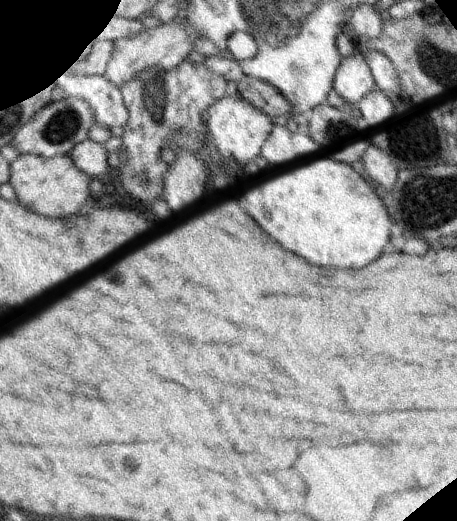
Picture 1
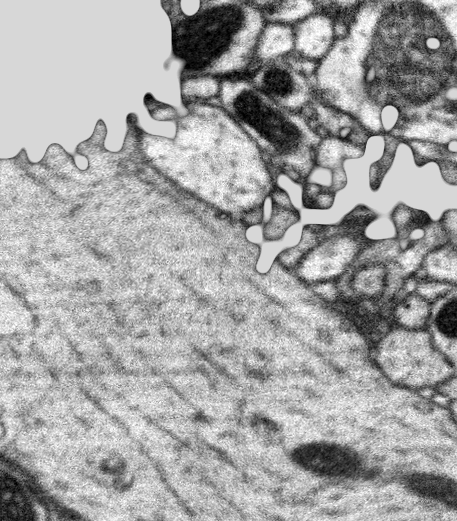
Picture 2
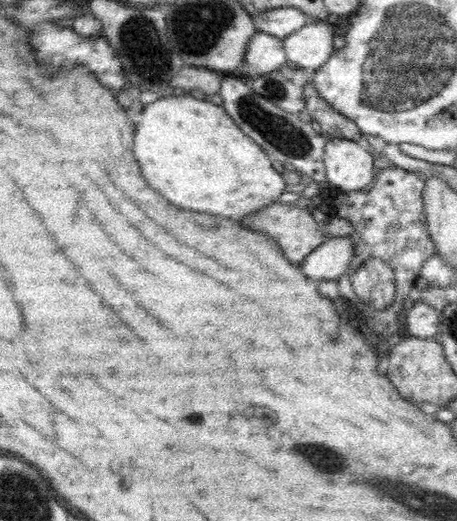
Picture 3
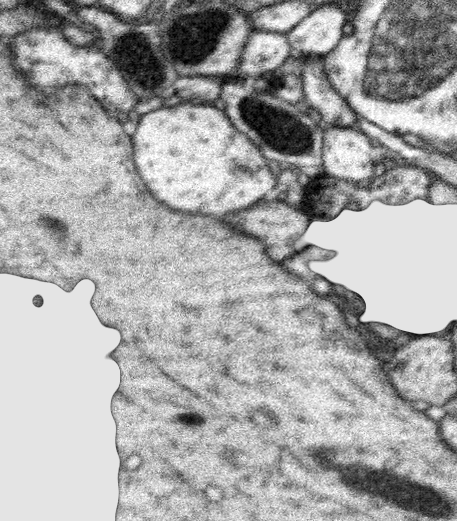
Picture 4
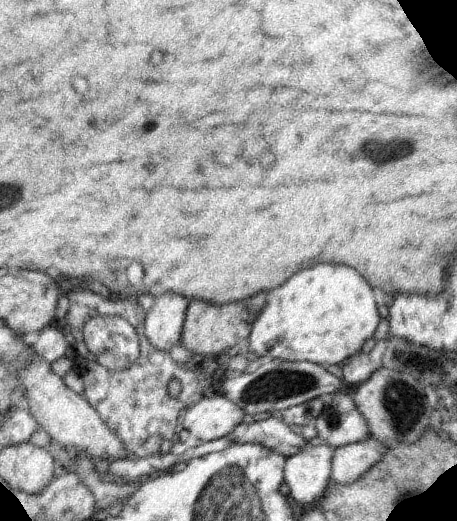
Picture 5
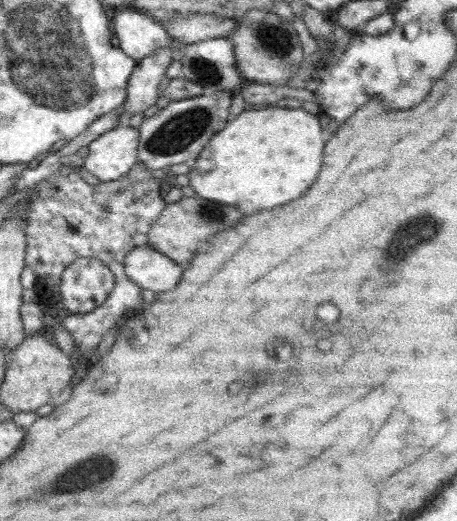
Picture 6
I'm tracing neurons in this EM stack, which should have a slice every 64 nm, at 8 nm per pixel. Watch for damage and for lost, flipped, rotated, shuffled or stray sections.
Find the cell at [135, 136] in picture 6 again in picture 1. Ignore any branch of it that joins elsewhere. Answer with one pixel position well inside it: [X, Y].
[236, 129]

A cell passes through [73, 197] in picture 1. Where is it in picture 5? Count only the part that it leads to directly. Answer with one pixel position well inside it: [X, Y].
[26, 297]

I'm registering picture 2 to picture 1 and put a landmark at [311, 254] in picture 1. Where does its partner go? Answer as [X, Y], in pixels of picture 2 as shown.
[184, 181]

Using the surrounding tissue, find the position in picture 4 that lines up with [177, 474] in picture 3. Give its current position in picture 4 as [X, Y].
[186, 472]

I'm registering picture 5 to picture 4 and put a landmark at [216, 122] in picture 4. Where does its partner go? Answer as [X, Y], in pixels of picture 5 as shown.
[326, 354]

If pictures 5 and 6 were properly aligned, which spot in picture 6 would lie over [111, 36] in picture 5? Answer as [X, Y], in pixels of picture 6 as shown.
[296, 509]

